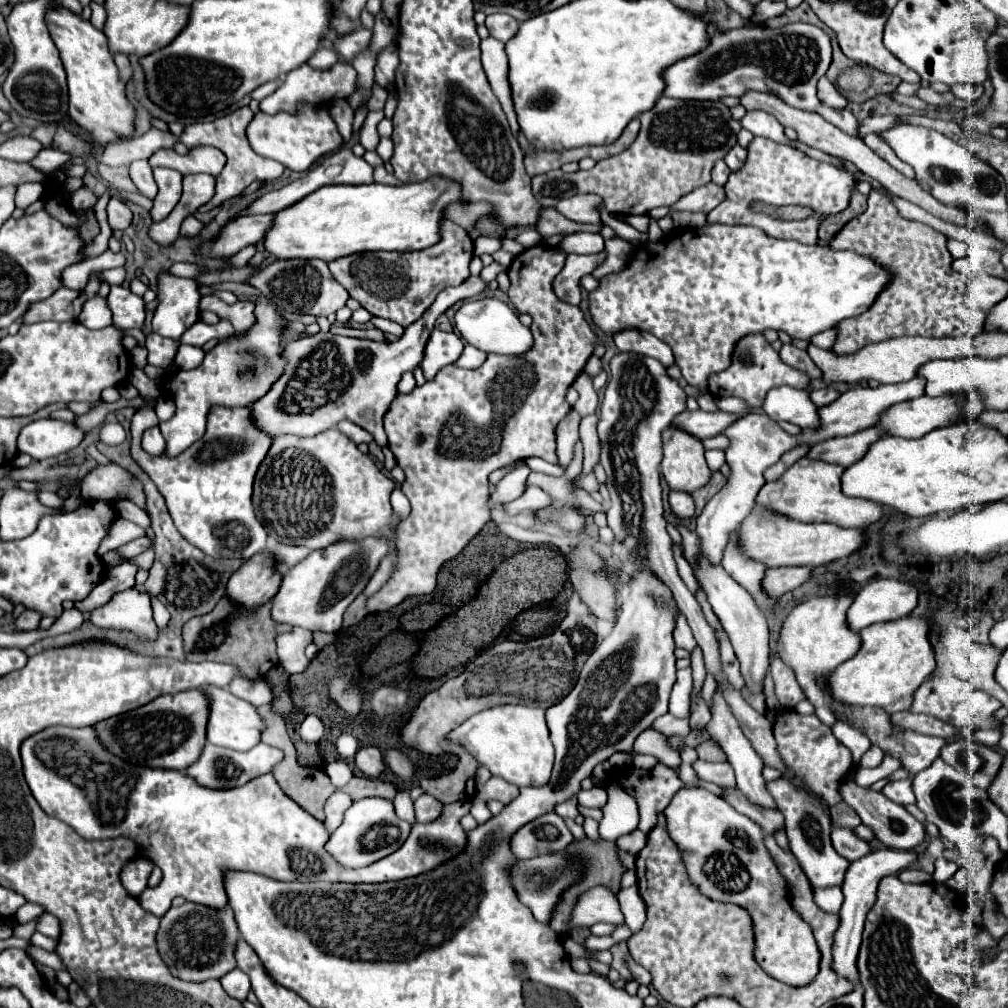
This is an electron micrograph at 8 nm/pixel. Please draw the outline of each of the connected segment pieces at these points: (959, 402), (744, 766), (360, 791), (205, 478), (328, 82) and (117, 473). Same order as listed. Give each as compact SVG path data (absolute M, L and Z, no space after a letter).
M969 393L967 397L959 395L947 395L947 397L917 397L913 401L903 401L901 405L893 405L885 409L879 415L877 427L887 435L887 437L903 437L903 439L915 439L921 437L937 427L947 427L951 425L949 417L957 417L957 413L969 413L969 417L977 417L977 413L983 411L981 399L977 393Z
M717 685L715 695L713 695L713 699L711 699L711 713L713 713L713 717L711 717L709 725L707 725L707 731L709 731L711 739L717 741L717 743L723 747L723 751L727 753L729 763L731 763L731 767L733 767L733 771L735 771L735 777L737 777L737 789L741 789L741 793L745 793L745 795L747 795L753 803L757 803L757 805L775 807L773 797L767 793L767 789L765 789L765 779L763 779L763 775L761 775L763 759L755 753L755 749L751 747L749 739L743 735L743 731L741 731L741 727L739 727L739 721L735 719L735 715L733 715L733 711L731 711L729 703L727 703L725 697L723 697L723 687L721 687L721 685Z
M353 777L343 791L351 795L353 801L359 801L363 797L381 797L381 799L393 799L397 789L391 783L379 781L379 779L363 779L363 777Z
M143 405L135 411L131 419L131 455L133 459L141 465L141 469L155 481L157 489L167 501L169 513L179 529L179 533L197 545L203 553L209 553L211 557L233 557L233 559L251 559L253 555L265 551L265 541L267 533L263 525L257 521L253 503L251 503L251 493L253 493L253 477L265 459L267 451L271 449L273 437L267 435L263 429L257 429L253 423L251 415L251 405L247 407L211 407L207 415L207 431L205 435L193 443L185 453L181 453L175 459L167 457L153 457L143 451L141 447L141 435L145 429L149 429L159 424L159 420L151 405Z
M335 63L331 69L327 71L317 71L317 69L311 69L309 65L301 65L297 69L293 69L283 85L269 97L265 97L261 101L261 111L265 113L277 113L277 111L289 111L289 113L295 113L295 105L297 101L307 101L307 103L313 103L313 105L321 105L325 101L333 101L333 99L341 99L341 97L349 97L353 91L355 91L355 81L357 81L357 71L353 69L351 63Z
M115 463L97 465L81 479L81 497L83 499L107 499L107 497L123 497L135 501L145 509L145 495L141 483L135 475L125 471Z

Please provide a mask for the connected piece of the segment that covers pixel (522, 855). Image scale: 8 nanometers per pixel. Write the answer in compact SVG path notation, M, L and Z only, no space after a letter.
M547 813L521 827L513 835L511 849L517 859L533 859L547 853L565 851L573 843L573 835L557 813Z

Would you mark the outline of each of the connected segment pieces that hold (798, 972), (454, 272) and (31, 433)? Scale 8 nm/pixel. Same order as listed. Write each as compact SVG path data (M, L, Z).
M679 789L671 803L667 805L667 825L669 825L669 835L673 841L677 841L679 849L683 851L685 865L689 869L689 877L699 889L717 901L729 901L735 905L741 905L749 909L755 929L757 929L757 961L759 965L775 979L801 987L807 985L815 979L819 973L819 961L821 961L821 951L817 947L813 929L809 923L791 907L789 897L789 887L785 877L777 871L777 865L765 847L763 839L765 833L761 825L751 821L747 815L741 815L735 811L729 803L725 803L721 797L705 791L705 789Z
M445 219L441 223L441 241L409 253L355 253L329 263L333 277L357 299L363 309L375 317L385 317L401 327L415 323L445 287L461 285L469 277L469 261L473 257L473 239L457 223Z
M39 419L21 429L17 445L21 447L21 453L31 455L33 459L49 459L79 447L83 437L85 433L73 423Z

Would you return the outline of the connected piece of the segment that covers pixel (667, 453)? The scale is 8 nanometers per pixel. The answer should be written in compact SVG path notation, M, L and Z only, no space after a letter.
M669 427L663 433L663 461L661 473L671 491L695 493L711 481L711 471L703 457L699 439Z

